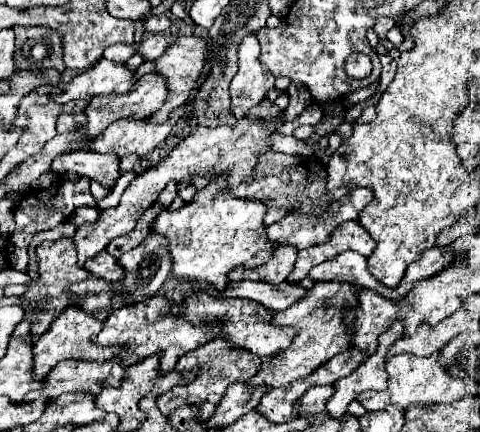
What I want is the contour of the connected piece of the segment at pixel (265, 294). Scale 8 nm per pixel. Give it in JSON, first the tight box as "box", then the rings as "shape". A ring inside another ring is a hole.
{"box":[193,281,305,311],"shape":[[[205,281],[195,283],[193,293],[207,293],[207,295],[215,295],[215,297],[247,297],[253,301],[259,301],[261,305],[265,305],[271,311],[283,311],[289,309],[295,301],[299,301],[305,293],[305,289],[293,285],[293,283],[265,283],[265,281],[231,281],[227,285],[227,289],[219,291],[211,285],[207,285]]]}

